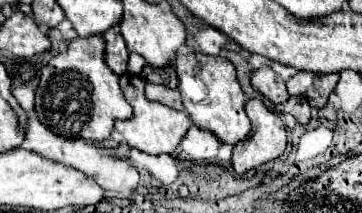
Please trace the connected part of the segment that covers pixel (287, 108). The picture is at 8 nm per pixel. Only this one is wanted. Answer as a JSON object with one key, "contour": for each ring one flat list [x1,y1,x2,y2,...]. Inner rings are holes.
{"contour":[[291,97,287,103,277,105,275,111,277,111,277,113,289,113,289,115,293,115,301,125,307,125,309,119,311,119,311,107,309,107,309,103,307,103,305,99,301,99,301,97]]}

